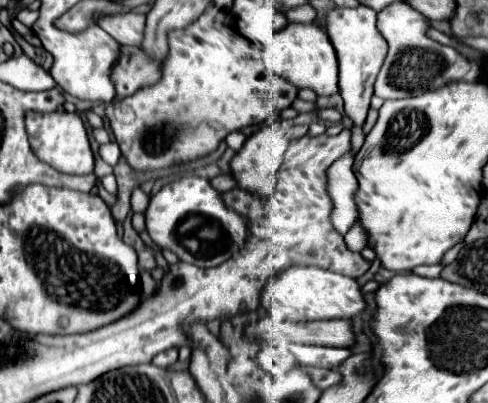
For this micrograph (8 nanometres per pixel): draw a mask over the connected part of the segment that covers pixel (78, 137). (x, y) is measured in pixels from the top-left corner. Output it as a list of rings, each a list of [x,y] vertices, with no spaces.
[[[56,111],[56,113],[28,113],[26,117],[28,141],[32,145],[32,153],[48,165],[52,165],[60,173],[68,175],[88,175],[94,169],[94,155],[88,143],[88,133],[84,121],[78,113]]]

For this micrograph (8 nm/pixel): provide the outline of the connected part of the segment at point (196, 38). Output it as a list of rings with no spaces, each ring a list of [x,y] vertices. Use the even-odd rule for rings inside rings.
[[[214,5],[188,29],[170,31],[168,41],[170,53],[162,69],[162,79],[156,85],[144,87],[126,99],[108,103],[104,109],[110,121],[112,135],[120,145],[122,157],[134,171],[168,169],[178,163],[190,163],[206,157],[218,149],[220,141],[228,133],[248,125],[264,123],[264,117],[272,119],[276,111],[286,109],[298,95],[296,87],[292,87],[278,75],[270,75],[264,69],[260,51],[256,47],[250,47],[250,41],[238,33],[236,17]]]

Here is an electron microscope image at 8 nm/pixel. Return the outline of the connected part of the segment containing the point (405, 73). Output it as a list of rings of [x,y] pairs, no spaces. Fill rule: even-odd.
[[[402,1],[388,5],[384,11],[378,13],[378,31],[388,41],[388,57],[376,79],[374,95],[382,99],[404,99],[416,95],[418,91],[426,93],[432,89],[440,89],[444,83],[450,81],[446,71],[462,55],[454,47],[446,47],[428,39],[426,27],[428,27],[426,17],[418,11],[412,11],[412,7]]]

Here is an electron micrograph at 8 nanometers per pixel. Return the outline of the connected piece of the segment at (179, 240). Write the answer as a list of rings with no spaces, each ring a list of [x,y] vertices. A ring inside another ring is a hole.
[[[184,177],[184,179],[178,179],[170,185],[162,187],[156,195],[150,197],[150,203],[148,203],[144,217],[146,217],[148,235],[158,247],[176,253],[180,261],[194,263],[196,267],[216,267],[216,265],[228,261],[240,249],[240,245],[244,245],[244,241],[248,237],[244,217],[230,211],[222,203],[220,193],[210,187],[208,179],[202,179],[202,177]]]

